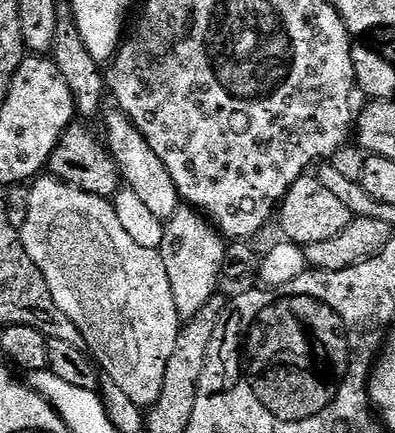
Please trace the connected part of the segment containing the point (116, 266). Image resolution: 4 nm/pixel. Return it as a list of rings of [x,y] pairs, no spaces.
[[[40,176],[31,183],[29,192],[29,212],[27,213],[26,224],[19,229],[20,239],[26,248],[26,256],[38,264],[38,272],[46,280],[46,288],[50,288],[50,296],[54,296],[54,304],[74,320],[74,328],[84,338],[84,346],[87,353],[91,355],[97,367],[102,371],[103,377],[109,382],[118,384],[134,404],[141,408],[150,408],[158,400],[162,392],[162,380],[166,376],[166,364],[170,356],[174,353],[174,343],[180,335],[182,319],[178,316],[178,308],[174,308],[174,292],[170,292],[170,276],[166,276],[166,264],[162,264],[162,256],[159,250],[141,248],[139,244],[134,244],[130,236],[122,228],[122,223],[118,220],[118,212],[115,205],[107,198],[99,198],[90,192],[82,192],[78,188],[68,186],[65,182],[60,182],[51,176]]]

